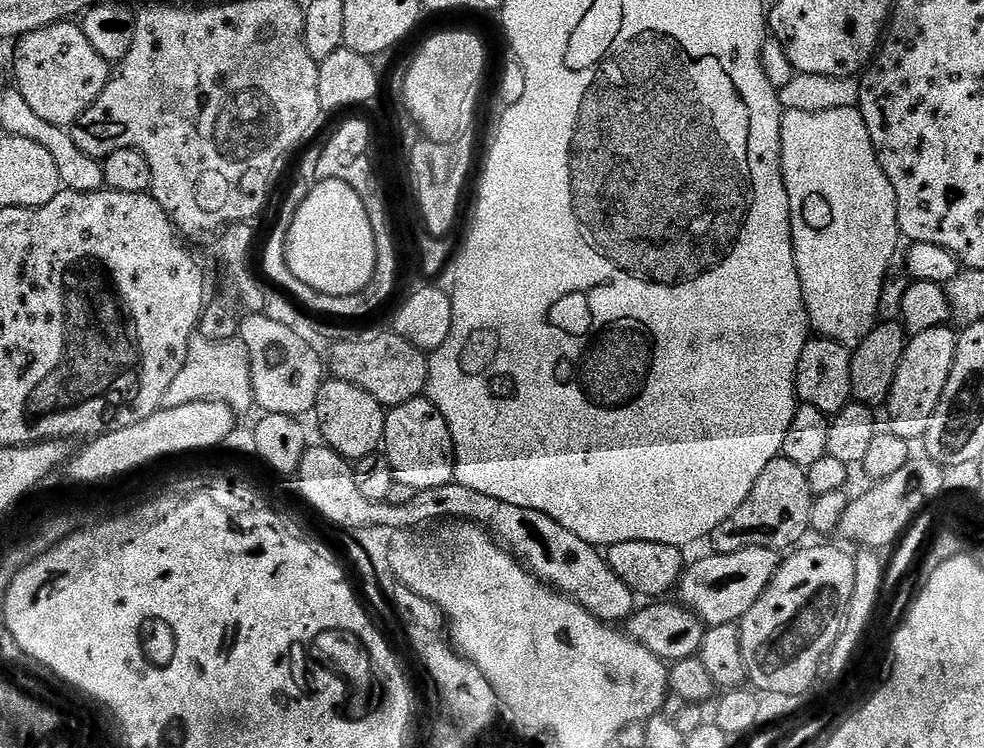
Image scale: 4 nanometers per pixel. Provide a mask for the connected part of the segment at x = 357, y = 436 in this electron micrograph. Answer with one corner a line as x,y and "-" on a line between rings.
347,378
325,379
314,403
316,416
320,419
323,443
333,448
349,462
373,455
381,447
384,438
385,405
379,404
366,389

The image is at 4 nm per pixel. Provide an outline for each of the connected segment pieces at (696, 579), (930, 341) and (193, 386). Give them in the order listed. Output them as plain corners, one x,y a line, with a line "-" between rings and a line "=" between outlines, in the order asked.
737,548
721,556
704,556
687,565
678,585
679,603
700,615
705,625
736,624
762,598
778,567
778,556
770,548
=
939,324
915,333
905,343
904,353
898,362
898,370
894,374
894,382
886,401
886,407
898,419
924,422
934,414
934,410
942,398
942,390
946,390
950,370
954,366
957,335
957,329
952,329
952,326
948,324
=
196,334
188,343
188,357
174,382
166,390
162,404
165,408
182,406
195,400
226,400
233,409
252,408
253,394
251,382
251,362
248,352
239,339
208,340

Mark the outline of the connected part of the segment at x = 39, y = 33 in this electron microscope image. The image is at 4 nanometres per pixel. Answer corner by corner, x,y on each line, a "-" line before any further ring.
59,22
45,28
28,31
15,41
16,53
12,56
12,72
16,75
15,91
26,98
26,106
34,110
40,118
51,124
71,125
102,94
110,79
110,64
90,46
90,38
86,38
83,27
76,22

